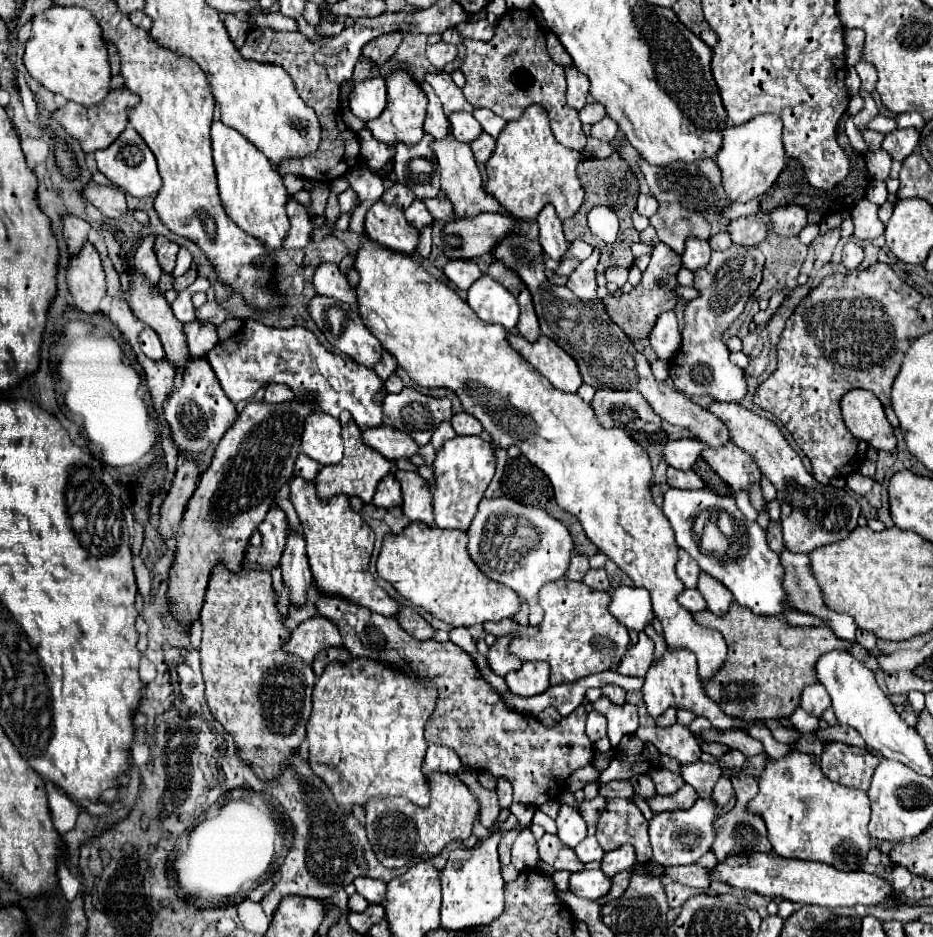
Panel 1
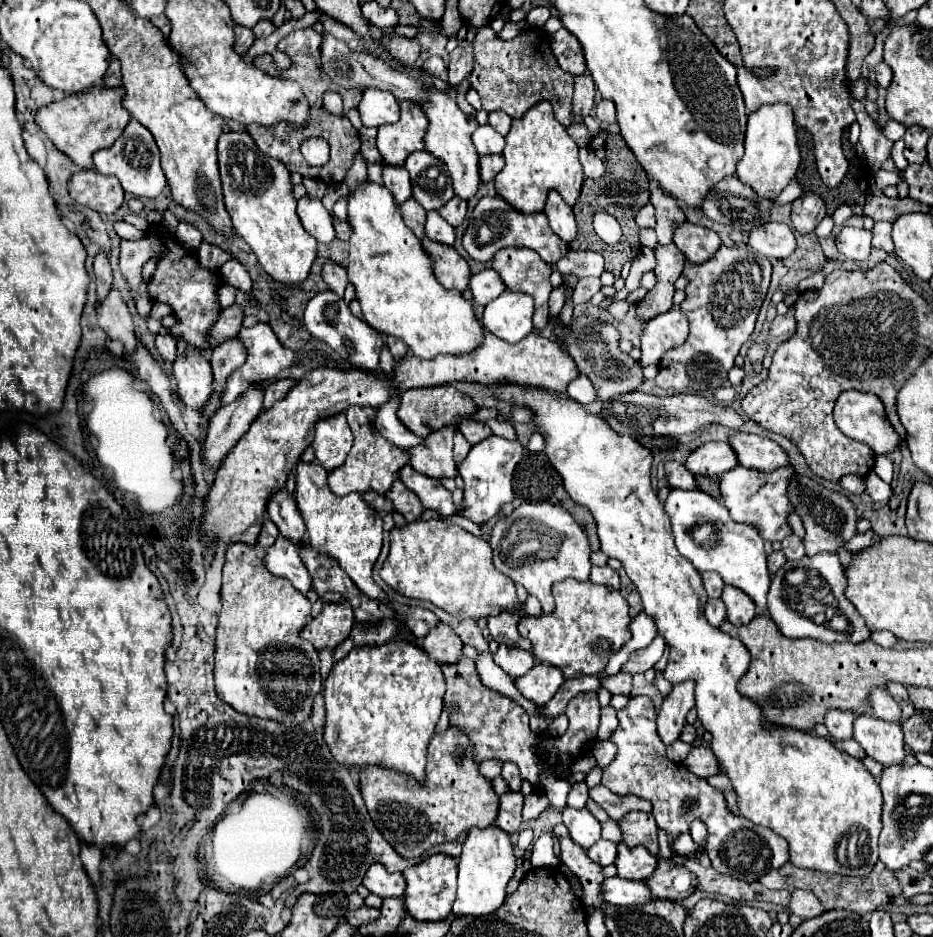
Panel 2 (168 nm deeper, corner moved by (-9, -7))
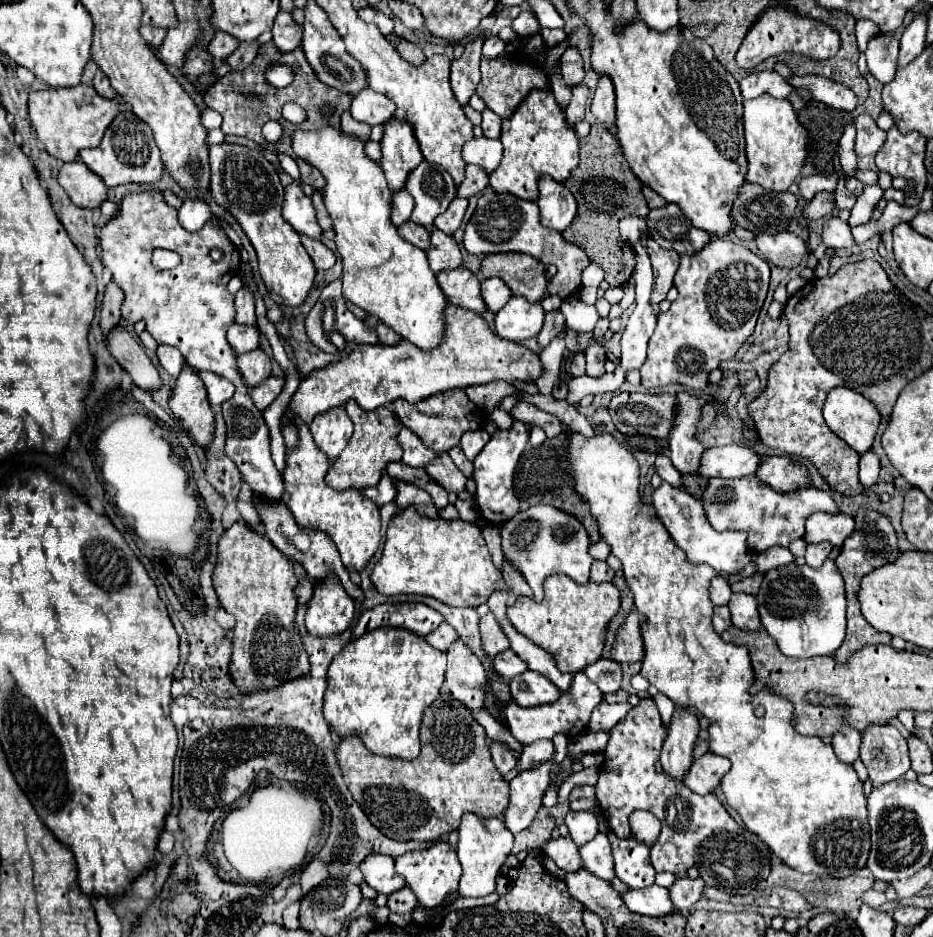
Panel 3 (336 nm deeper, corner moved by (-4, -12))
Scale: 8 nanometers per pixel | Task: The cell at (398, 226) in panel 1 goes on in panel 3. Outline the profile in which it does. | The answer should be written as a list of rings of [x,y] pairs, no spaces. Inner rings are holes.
[[[459,267],[459,269],[451,269],[451,271],[441,271],[441,273],[437,273],[437,283],[443,289],[449,303],[475,311],[475,313],[487,311],[485,303],[481,299],[479,281],[469,269]]]

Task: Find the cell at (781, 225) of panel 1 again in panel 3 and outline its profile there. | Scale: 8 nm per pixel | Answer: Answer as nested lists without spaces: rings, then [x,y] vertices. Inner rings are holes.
[[[819,191],[805,207],[801,207],[805,221],[819,221],[827,217],[835,207],[835,197],[829,191]]]

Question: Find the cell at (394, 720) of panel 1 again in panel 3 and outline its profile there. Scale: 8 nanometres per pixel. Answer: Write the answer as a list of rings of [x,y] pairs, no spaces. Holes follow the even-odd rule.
[[[375,629],[359,639],[349,641],[345,649],[333,659],[327,673],[327,691],[323,701],[323,717],[335,729],[335,733],[345,737],[359,737],[373,755],[397,757],[413,761],[419,757],[421,749],[421,721],[429,705],[439,697],[445,673],[445,653],[427,645],[421,637],[407,633],[405,629]]]

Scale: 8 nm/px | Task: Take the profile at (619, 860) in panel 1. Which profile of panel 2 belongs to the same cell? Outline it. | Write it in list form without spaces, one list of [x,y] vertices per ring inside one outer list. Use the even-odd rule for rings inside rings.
[[[624,842],[618,844],[618,858],[616,868],[618,876],[626,880],[646,880],[654,874],[658,858],[648,852],[648,848],[634,846],[628,848]]]

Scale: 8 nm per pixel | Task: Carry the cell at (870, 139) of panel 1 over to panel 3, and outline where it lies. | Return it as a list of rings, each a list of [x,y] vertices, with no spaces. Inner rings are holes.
[[[859,115],[855,119],[857,139],[855,139],[855,153],[857,155],[875,155],[881,145],[885,143],[885,131],[877,129],[875,121],[867,115]]]

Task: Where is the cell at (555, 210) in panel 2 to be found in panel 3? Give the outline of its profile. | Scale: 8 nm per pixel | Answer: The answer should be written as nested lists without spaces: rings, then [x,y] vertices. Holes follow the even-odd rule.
[[[543,177],[539,181],[539,193],[537,205],[541,209],[541,225],[563,233],[575,219],[575,197],[565,185],[555,183],[551,177]]]

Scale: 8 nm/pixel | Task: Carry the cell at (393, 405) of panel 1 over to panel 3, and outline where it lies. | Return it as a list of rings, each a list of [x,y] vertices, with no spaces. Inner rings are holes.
[[[455,389],[449,393],[435,393],[433,397],[427,397],[425,401],[419,401],[415,405],[407,403],[405,399],[397,399],[393,403],[393,411],[397,415],[397,419],[411,429],[429,449],[433,449],[435,453],[443,453],[447,449],[451,449],[453,445],[459,443],[461,435],[465,431],[475,431],[481,427],[483,423],[483,411],[469,401],[469,397],[465,395],[463,389]]]

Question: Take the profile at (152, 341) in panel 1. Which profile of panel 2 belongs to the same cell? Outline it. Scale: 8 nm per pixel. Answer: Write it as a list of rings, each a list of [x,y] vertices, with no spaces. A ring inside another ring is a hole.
[[[158,334],[158,336],[156,336],[156,348],[158,348],[162,360],[174,362],[174,358],[176,358],[176,340],[174,340],[172,336],[168,336],[168,334]]]

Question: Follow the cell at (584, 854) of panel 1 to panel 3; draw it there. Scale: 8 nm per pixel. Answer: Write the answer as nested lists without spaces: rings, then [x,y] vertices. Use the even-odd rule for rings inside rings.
[[[597,833],[597,837],[593,841],[589,841],[587,845],[583,845],[579,851],[581,851],[581,859],[583,859],[587,871],[591,871],[593,875],[607,879],[607,881],[611,877],[615,877],[613,855],[611,855],[611,849],[609,849],[607,835]]]

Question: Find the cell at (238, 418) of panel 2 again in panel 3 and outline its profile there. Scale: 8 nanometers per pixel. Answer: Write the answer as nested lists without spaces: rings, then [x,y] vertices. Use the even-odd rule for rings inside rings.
[[[255,349],[253,353],[245,353],[245,357],[237,357],[237,369],[247,389],[257,387],[261,381],[265,381],[271,375],[271,363],[261,349]]]

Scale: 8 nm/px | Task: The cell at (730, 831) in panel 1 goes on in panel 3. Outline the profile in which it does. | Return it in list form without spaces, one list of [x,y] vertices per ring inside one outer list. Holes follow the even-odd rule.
[[[643,697],[641,703],[631,707],[627,717],[611,729],[609,743],[603,751],[605,761],[595,785],[601,813],[609,819],[611,831],[621,839],[627,837],[627,819],[637,809],[651,811],[661,821],[661,835],[651,847],[655,871],[681,875],[691,865],[697,865],[705,885],[717,887],[727,895],[745,895],[753,891],[771,873],[769,847],[757,835],[737,825],[715,793],[697,795],[681,781],[673,781],[671,775],[655,769],[665,729],[651,697]]]

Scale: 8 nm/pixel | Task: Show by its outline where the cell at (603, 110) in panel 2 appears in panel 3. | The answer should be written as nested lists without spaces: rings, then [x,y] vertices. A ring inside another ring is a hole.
[[[599,79],[597,91],[591,101],[591,113],[597,117],[599,123],[603,125],[613,125],[615,123],[615,93],[613,93],[613,83],[609,79]]]

